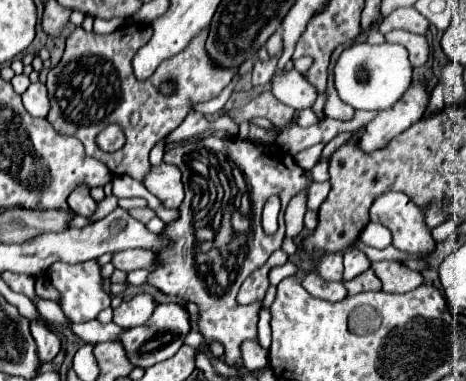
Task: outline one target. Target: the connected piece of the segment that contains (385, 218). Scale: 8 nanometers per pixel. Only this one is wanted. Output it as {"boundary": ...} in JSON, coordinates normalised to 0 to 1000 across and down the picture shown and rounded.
{"boundary":[[[841,501],[815,512],[807,538],[798,538],[794,580],[820,585],[841,606],[841,643],[850,654],[901,669],[918,669],[931,654],[931,627],[906,549],[867,507]]]}

